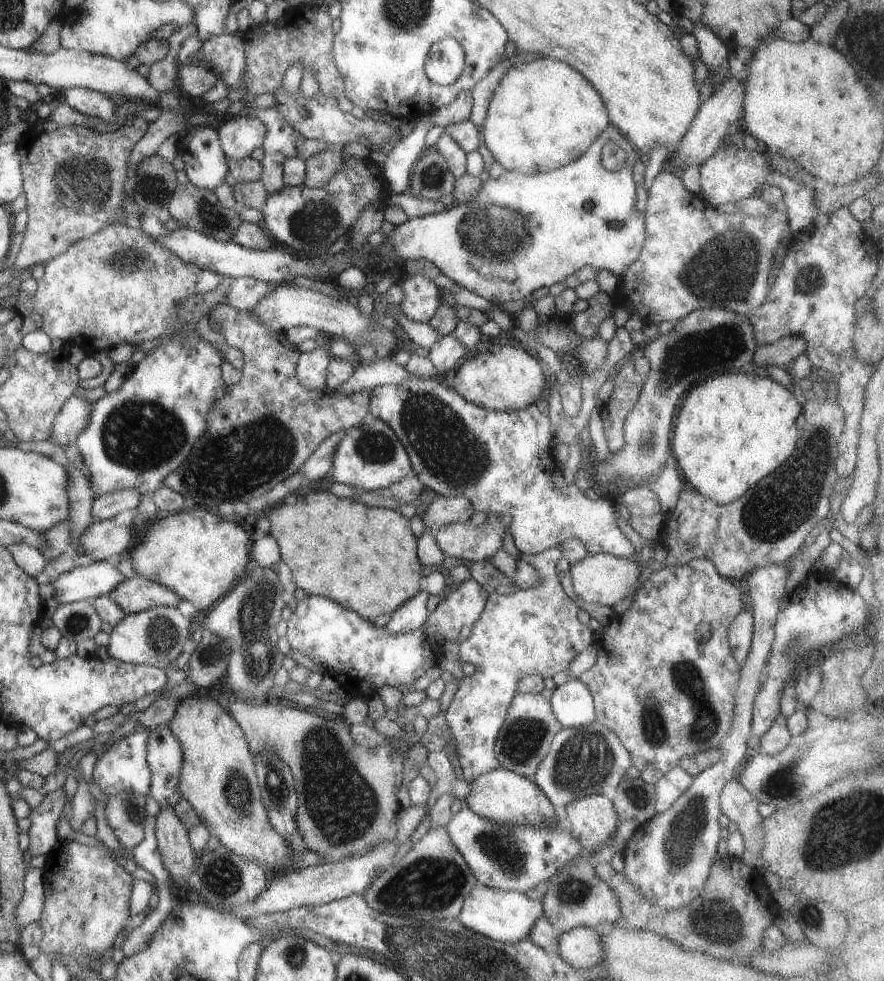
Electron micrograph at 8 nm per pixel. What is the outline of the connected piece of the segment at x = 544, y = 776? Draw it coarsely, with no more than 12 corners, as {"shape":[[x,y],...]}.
{"shape":[[593,720],[561,727],[528,780],[563,823],[568,802],[611,799],[629,766]]}

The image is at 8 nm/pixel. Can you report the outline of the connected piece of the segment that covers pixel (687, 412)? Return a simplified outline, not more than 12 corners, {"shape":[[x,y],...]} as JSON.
{"shape":[[765,375],[693,384],[670,452],[727,504],[795,450],[802,406]]}

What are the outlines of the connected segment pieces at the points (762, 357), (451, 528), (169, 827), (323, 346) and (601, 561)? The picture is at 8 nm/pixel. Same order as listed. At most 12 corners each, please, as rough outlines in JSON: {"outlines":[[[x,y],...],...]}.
{"outlines":[[[789,335],[756,345],[752,363],[784,369],[803,353],[803,340]],[[499,520],[449,523],[434,532],[445,556],[483,561],[509,530]],[[172,806],[154,815],[162,867],[185,886],[196,854]],[[328,337],[301,352],[296,378],[305,390],[324,386]],[[587,554],[568,567],[575,596],[613,608],[641,586],[633,559]]]}

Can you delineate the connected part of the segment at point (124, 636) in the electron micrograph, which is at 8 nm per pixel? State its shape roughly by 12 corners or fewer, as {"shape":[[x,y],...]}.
{"shape":[[176,606],[126,614],[109,657],[164,669],[189,640]]}

